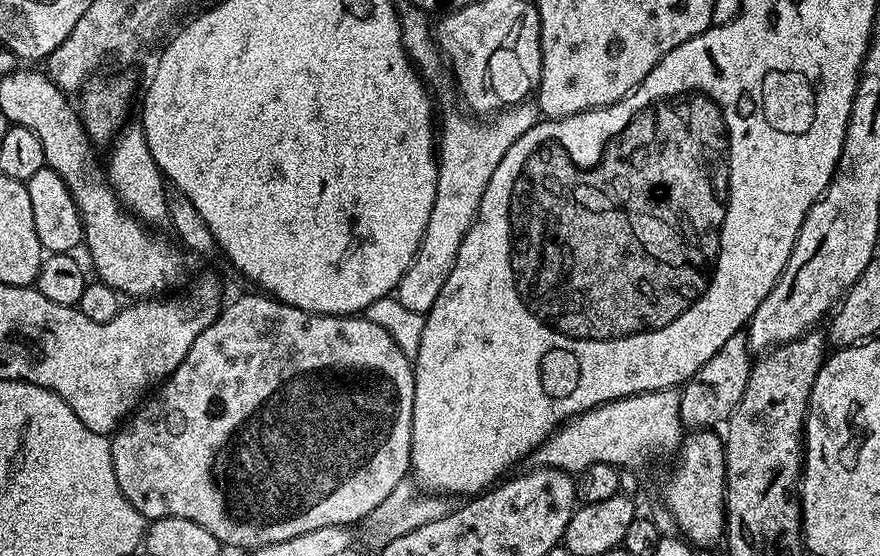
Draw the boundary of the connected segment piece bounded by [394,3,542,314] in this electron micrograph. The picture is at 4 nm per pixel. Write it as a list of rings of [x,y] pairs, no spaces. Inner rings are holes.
[[[401,3],[398,8],[402,46],[427,87],[435,95],[436,92],[440,95],[440,104],[444,107],[444,129],[438,132],[438,186],[434,206],[430,210],[430,222],[426,222],[420,248],[406,274],[402,274],[394,296],[400,299],[406,311],[427,314],[434,306],[434,298],[438,298],[438,290],[442,290],[442,286],[446,286],[446,278],[450,278],[458,250],[476,220],[482,206],[482,194],[486,194],[486,186],[490,186],[490,178],[494,178],[498,162],[502,162],[506,150],[510,150],[510,146],[514,146],[526,130],[539,124],[542,117],[539,103],[523,102],[513,103],[491,118],[463,120],[456,109],[458,92],[454,87],[454,77],[436,42],[433,25],[428,25],[429,17],[424,9],[408,4]]]

